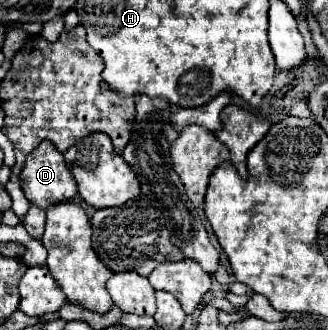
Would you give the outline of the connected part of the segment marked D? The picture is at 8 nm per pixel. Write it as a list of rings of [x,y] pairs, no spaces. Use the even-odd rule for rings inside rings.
[[[41,142],[25,160],[23,172],[21,172],[21,188],[25,192],[25,198],[37,206],[37,208],[49,208],[49,204],[57,204],[61,200],[71,200],[77,194],[77,184],[63,160],[63,154],[57,152],[57,148],[49,142]]]

